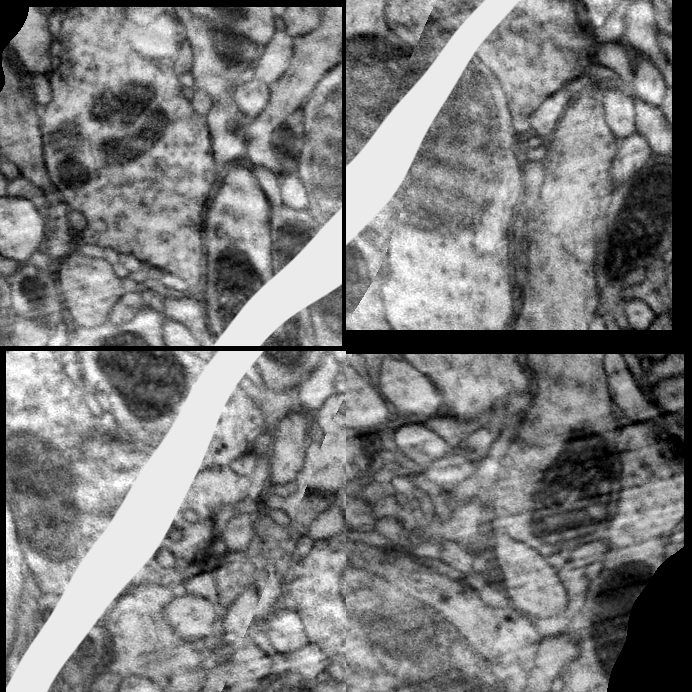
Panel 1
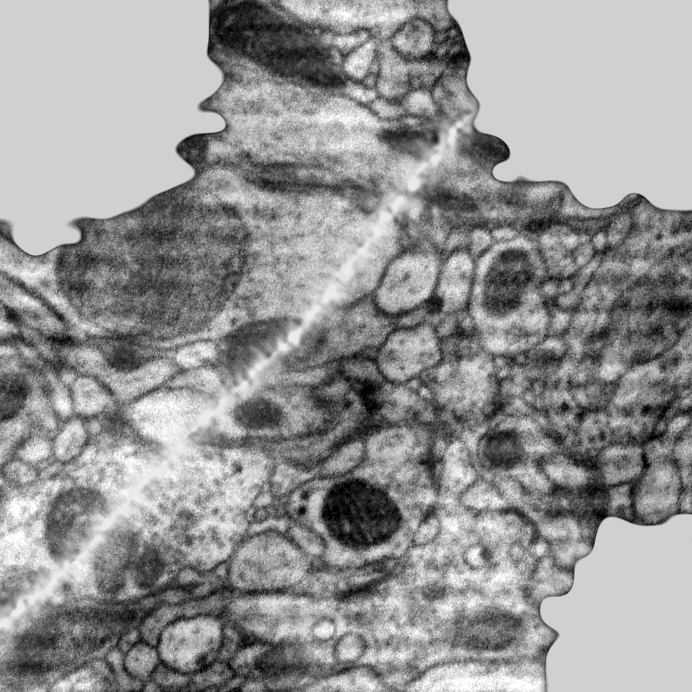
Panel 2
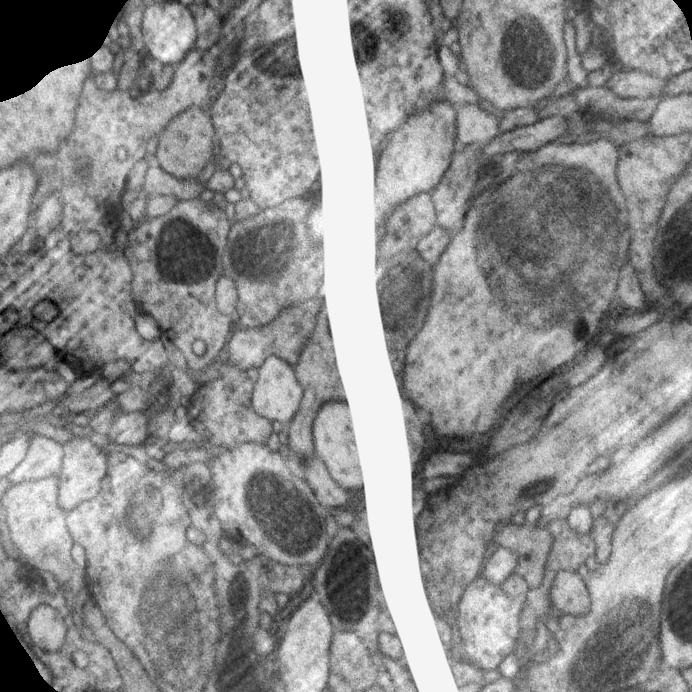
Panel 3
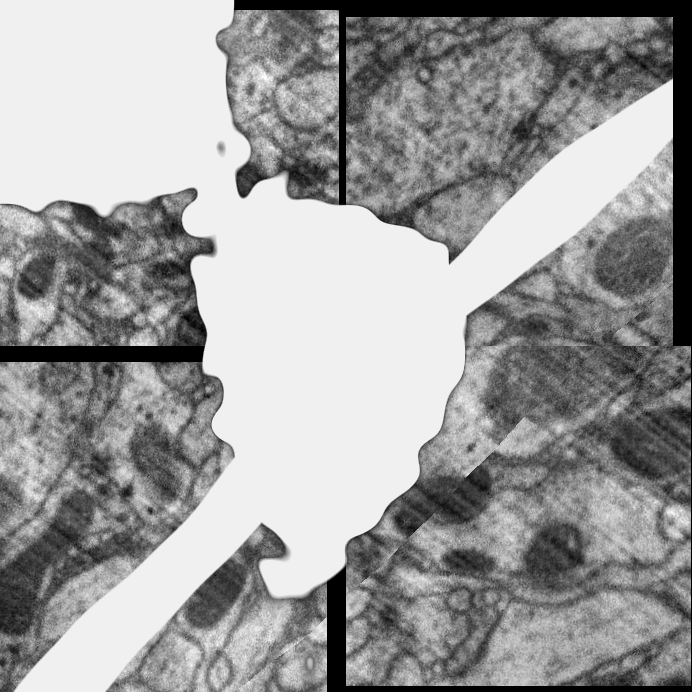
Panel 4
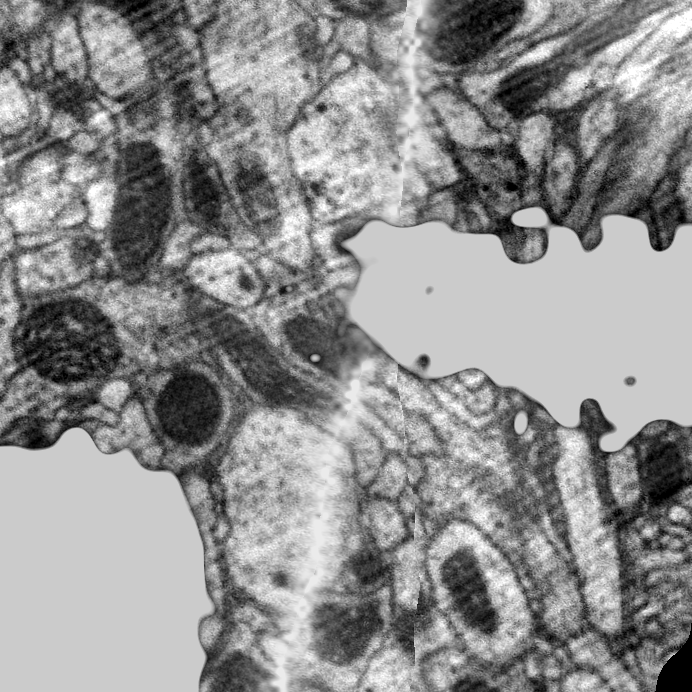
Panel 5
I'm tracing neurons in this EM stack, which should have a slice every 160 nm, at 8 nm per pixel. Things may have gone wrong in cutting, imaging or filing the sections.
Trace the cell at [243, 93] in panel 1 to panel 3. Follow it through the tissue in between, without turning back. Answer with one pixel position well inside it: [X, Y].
[475, 127]

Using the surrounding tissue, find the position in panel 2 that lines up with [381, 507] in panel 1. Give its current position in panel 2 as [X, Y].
[514, 330]

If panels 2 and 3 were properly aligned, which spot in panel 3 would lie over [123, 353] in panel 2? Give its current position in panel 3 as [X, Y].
[492, 165]

